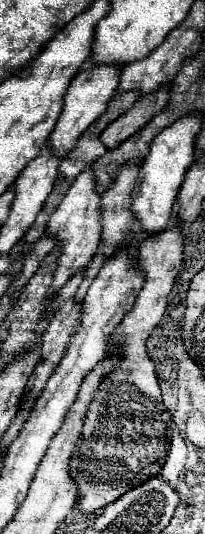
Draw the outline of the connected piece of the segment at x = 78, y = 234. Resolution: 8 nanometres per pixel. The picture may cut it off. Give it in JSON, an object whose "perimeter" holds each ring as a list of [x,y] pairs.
{"perimeter":[[[88,165],[76,177],[76,181],[68,189],[62,203],[56,207],[56,213],[50,217],[46,233],[52,235],[58,241],[58,245],[62,247],[62,255],[60,255],[58,267],[54,271],[54,283],[52,283],[52,289],[50,289],[52,295],[56,295],[60,291],[60,287],[68,281],[70,275],[74,275],[80,267],[86,267],[90,263],[90,259],[94,257],[94,253],[98,249],[98,243],[100,243],[100,235],[102,235],[100,199],[102,197],[96,191],[96,181],[94,181],[94,167]]]}

